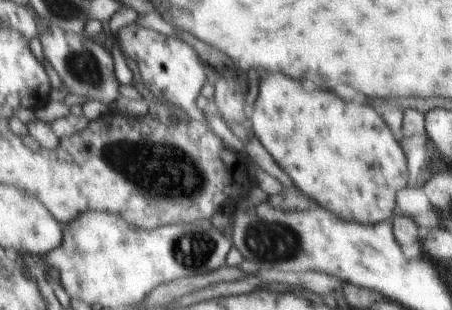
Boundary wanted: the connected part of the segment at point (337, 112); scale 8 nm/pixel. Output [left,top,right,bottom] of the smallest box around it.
[248,70,408,224]

